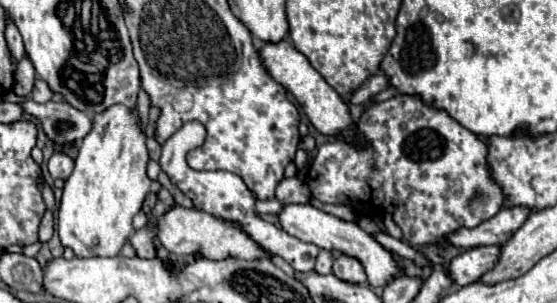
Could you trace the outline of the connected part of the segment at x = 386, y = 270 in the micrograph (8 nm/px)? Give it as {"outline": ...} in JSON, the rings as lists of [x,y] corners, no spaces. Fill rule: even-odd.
{"outline":[[[306,203],[306,205],[286,205],[284,211],[280,213],[280,223],[286,233],[290,233],[292,237],[298,237],[300,241],[312,243],[326,251],[340,251],[340,253],[348,253],[348,257],[356,257],[364,265],[370,287],[384,287],[394,277],[402,275],[402,267],[394,259],[394,255],[390,251],[386,251],[372,235],[368,235],[364,229],[360,229],[360,225],[356,221],[342,221],[342,219],[332,217],[332,215],[316,209],[314,205]]]}

